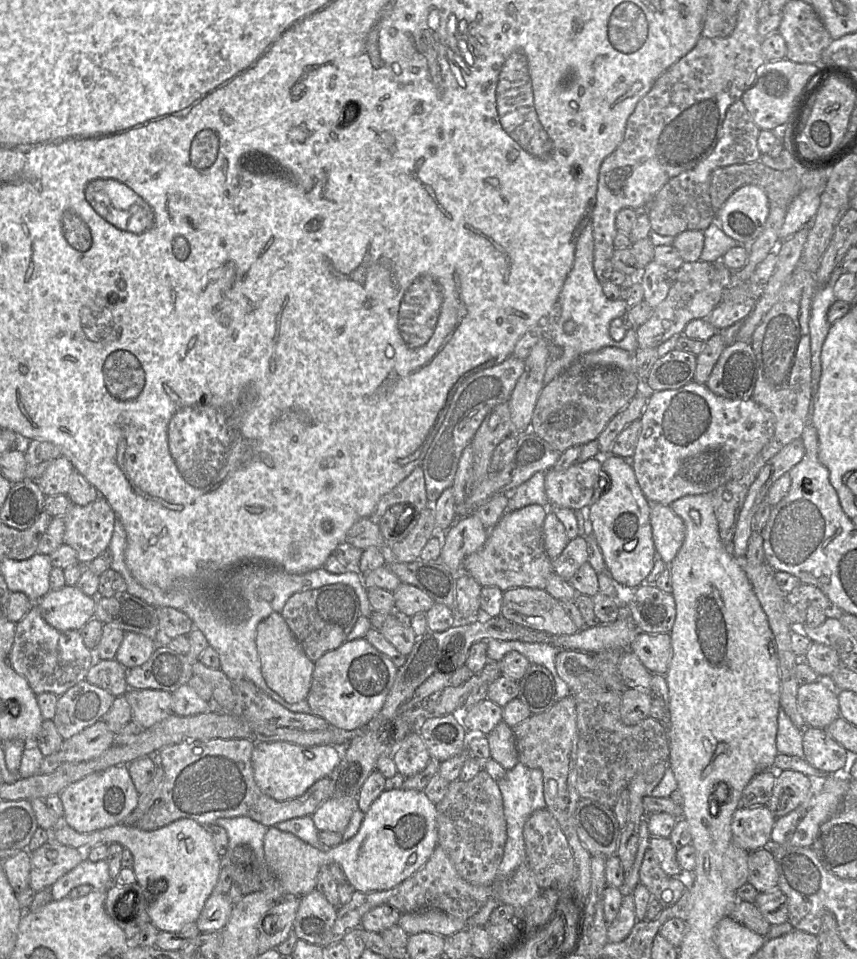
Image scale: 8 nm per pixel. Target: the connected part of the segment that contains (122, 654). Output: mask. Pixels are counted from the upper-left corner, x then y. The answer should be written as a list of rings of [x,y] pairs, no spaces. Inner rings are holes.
[[[125,632],[115,659],[126,669],[144,664],[152,655],[156,644],[147,636]]]

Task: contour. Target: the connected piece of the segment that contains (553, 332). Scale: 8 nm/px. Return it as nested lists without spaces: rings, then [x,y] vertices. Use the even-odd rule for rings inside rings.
[[[590,221],[577,240],[573,266],[558,296],[561,313],[556,321],[548,322],[544,331],[544,338],[548,343],[548,349],[550,345],[563,349],[562,356],[551,360],[548,364],[543,379],[544,385],[551,382],[585,353],[595,352],[604,347],[617,347],[630,353],[635,353],[638,349],[637,332],[634,329],[627,330],[625,337],[620,341],[613,340],[610,337],[610,322],[615,318],[621,318],[629,307],[627,302],[621,298],[612,301],[605,296],[601,283],[595,275],[593,263],[594,239]],[[567,321],[573,321],[576,324],[575,331],[572,334],[567,334],[563,329],[563,325]]]

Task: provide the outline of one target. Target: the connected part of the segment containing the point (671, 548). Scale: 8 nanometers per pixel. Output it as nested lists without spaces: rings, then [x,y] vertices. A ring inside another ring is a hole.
[[[650,502],[650,523],[656,557],[669,565],[683,544],[685,524],[669,505],[657,502]]]

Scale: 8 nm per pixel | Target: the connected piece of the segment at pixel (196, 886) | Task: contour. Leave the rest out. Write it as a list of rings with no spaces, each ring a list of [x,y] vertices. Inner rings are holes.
[[[183,818],[151,831],[141,830],[134,825],[118,824],[94,832],[80,833],[63,823],[61,819],[60,824],[50,831],[50,839],[83,851],[87,851],[98,844],[109,846],[112,843],[121,844],[124,848],[129,849],[133,856],[132,869],[136,876],[136,882],[141,886],[147,900],[150,922],[160,932],[179,932],[186,924],[196,922],[206,900],[213,893],[223,867],[223,859],[216,852],[207,827],[192,819]],[[157,883],[159,883],[159,888],[163,889],[160,894],[155,894]]]

